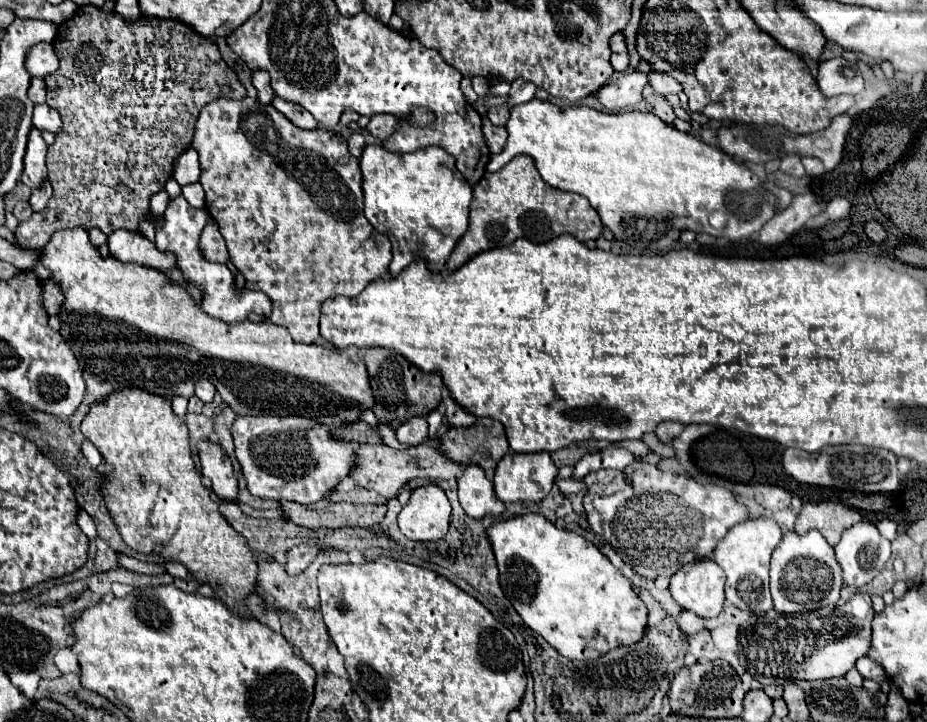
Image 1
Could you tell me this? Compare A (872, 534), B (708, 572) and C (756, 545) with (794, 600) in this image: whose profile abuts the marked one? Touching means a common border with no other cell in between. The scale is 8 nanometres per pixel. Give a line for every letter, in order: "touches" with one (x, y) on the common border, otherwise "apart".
A: touches (839, 565)
B: apart
C: touches (768, 572)

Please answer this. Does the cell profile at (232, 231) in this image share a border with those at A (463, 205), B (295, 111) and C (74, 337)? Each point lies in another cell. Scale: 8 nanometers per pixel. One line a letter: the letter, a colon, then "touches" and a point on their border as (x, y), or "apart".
A: touches (369, 221)
B: touches (289, 119)
C: touches (289, 333)

